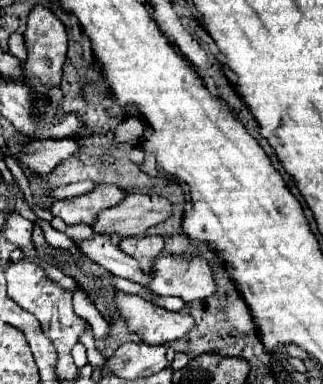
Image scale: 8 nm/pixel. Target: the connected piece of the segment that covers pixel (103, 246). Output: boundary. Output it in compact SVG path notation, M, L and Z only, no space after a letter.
M93 235L89 239L75 241L75 245L81 249L81 253L85 257L89 257L91 261L99 263L101 267L105 267L111 275L125 277L125 279L135 281L139 285L147 285L151 281L151 275L149 273L141 273L137 261L133 257L125 255L105 235Z

